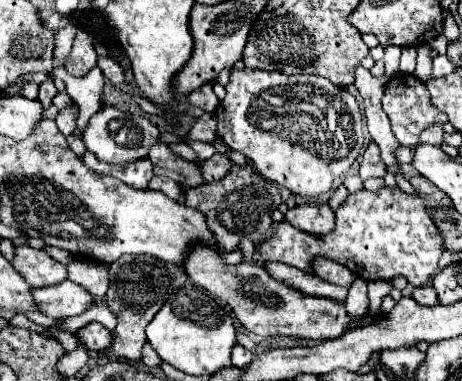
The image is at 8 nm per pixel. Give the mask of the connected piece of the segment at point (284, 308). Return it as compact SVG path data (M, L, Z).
M194 251L186 265L190 281L216 297L224 299L240 319L240 323L260 337L292 337L306 341L340 339L346 331L354 329L360 317L350 317L346 303L304 295L298 289L274 279L262 265L240 263L238 267L226 267L214 251Z

